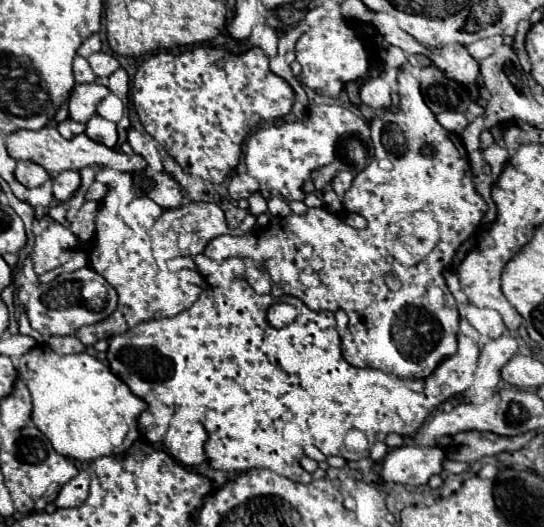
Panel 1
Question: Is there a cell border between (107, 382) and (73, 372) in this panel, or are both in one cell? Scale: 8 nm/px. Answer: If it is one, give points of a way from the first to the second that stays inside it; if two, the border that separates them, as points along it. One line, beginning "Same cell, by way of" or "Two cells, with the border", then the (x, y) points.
Same cell, by way of (90, 378)

